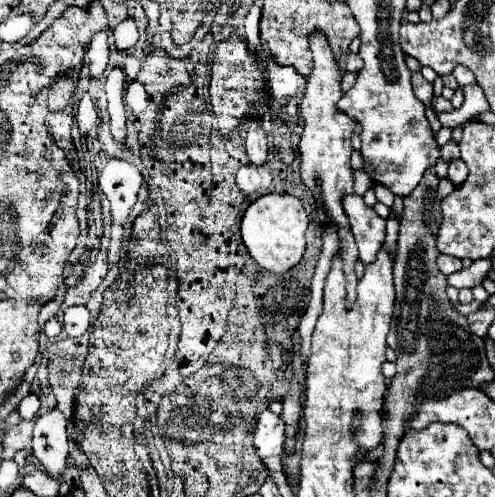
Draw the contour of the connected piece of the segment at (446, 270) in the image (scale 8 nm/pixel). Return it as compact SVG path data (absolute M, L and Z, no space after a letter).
M440 255L438 257L438 269L444 275L452 275L452 273L456 273L456 271L462 269L462 261L458 261L456 257L450 257L450 255Z

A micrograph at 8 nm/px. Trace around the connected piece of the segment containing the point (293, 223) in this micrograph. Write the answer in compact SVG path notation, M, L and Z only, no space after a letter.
M268 193L258 197L244 213L242 219L242 241L252 259L270 273L286 273L300 263L306 251L306 229L308 215L298 197L288 193Z

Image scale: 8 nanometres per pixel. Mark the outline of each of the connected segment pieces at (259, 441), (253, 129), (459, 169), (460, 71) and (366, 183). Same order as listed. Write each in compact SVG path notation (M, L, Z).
M270 409L262 411L254 429L254 447L256 453L266 457L280 457L284 451L284 425L282 419Z
M250 125L246 133L246 153L250 159L250 165L264 165L266 155L268 155L268 145L266 145L266 131L258 125Z
M454 159L450 161L450 169L448 169L448 179L454 183L454 185L462 185L468 177L468 169L466 169L466 163L462 159Z
M458 65L458 67L452 71L452 75L456 77L456 81L458 81L460 87L466 87L466 85L474 85L474 83L476 83L476 81L474 81L474 75L472 75L464 65Z
M354 169L354 193L364 195L366 189L372 187L372 181L364 169Z

